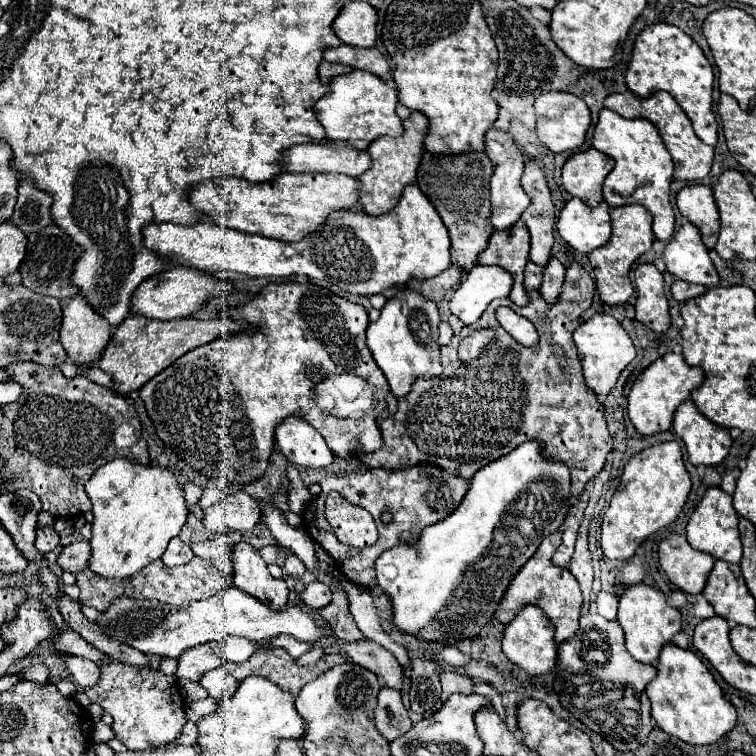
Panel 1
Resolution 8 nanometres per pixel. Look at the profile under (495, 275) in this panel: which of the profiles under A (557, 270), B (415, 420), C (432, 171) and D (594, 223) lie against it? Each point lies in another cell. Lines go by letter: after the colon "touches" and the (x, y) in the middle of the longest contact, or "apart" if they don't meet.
A: apart
B: touches (485, 310)
C: touches (471, 268)
D: apart

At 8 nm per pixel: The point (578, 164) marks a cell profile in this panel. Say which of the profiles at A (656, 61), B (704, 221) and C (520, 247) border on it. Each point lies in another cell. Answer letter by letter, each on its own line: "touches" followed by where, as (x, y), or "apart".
A: apart
B: apart
C: apart

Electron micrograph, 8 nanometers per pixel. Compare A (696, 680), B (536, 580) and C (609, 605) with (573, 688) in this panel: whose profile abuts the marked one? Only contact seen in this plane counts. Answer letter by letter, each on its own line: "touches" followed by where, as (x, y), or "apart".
A: touches (648, 697)
B: touches (576, 629)
C: touches (603, 616)

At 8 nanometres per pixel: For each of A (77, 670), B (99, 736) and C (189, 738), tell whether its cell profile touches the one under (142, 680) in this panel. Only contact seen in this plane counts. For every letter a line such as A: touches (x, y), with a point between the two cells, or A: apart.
A: touches (97, 682)
B: touches (113, 731)
C: touches (176, 737)

